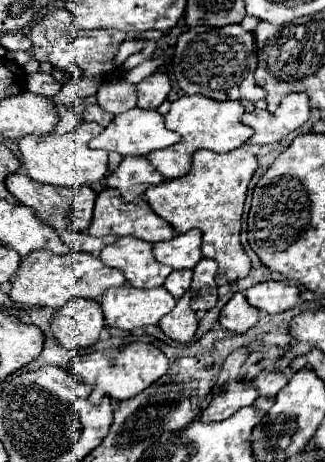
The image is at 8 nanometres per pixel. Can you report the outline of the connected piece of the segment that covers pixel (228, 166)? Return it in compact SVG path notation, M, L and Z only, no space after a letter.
M246 145L230 153L214 153L202 149L194 153L192 169L188 175L180 179L166 179L158 187L150 187L150 191L146 191L146 199L154 213L166 219L176 233L184 233L194 227L204 233L202 255L218 263L216 285L234 283L250 273L252 263L240 245L240 227L246 189L256 169L258 161Z

